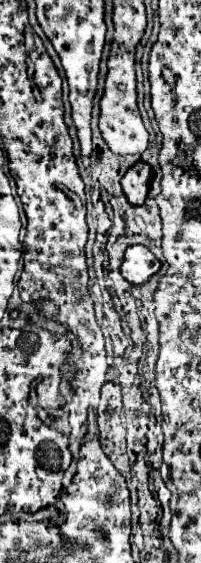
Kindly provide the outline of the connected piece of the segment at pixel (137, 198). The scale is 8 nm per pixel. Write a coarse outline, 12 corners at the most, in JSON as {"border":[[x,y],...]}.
{"border":[[138,161],[122,177],[132,205],[146,201],[152,167]]}

